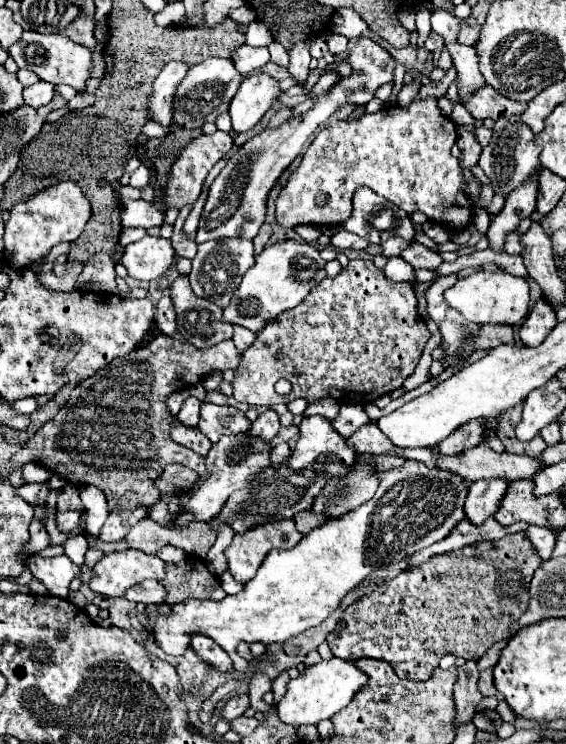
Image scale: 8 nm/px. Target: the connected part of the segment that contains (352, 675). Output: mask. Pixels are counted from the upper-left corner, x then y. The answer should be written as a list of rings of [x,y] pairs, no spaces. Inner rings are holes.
[[[341,658],[321,660],[319,664],[305,668],[295,680],[289,680],[287,694],[277,704],[277,716],[281,722],[293,728],[299,728],[303,724],[317,726],[321,720],[327,720],[333,714],[337,714],[341,708],[345,708],[347,702],[353,700],[355,692],[365,684],[367,684],[367,676],[359,668],[355,668],[353,662]]]

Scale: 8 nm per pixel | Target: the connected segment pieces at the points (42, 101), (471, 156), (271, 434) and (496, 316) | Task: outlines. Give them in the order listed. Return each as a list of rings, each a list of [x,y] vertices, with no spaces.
[[[37,82],[23,90],[23,98],[25,98],[25,104],[31,108],[45,106],[53,100],[53,86],[47,82]]]
[[[459,128],[457,146],[461,148],[461,156],[459,156],[459,166],[461,166],[461,170],[473,168],[473,166],[477,164],[477,160],[479,160],[479,154],[481,154],[481,146],[479,146],[479,142],[475,140],[473,132],[467,132],[467,130],[461,130],[461,128]]]
[[[273,410],[259,414],[259,418],[251,424],[249,432],[257,438],[263,438],[263,442],[271,442],[279,432],[279,416]]]
[[[479,270],[467,278],[461,278],[445,292],[445,300],[451,308],[463,314],[467,324],[509,324],[519,326],[529,310],[529,284],[525,278],[515,278],[507,272]]]

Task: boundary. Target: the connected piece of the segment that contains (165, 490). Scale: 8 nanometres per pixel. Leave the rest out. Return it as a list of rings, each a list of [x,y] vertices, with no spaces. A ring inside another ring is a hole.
[[[171,464],[165,474],[161,478],[155,480],[155,486],[159,488],[161,494],[173,494],[175,490],[183,490],[183,488],[191,488],[197,482],[197,474],[191,472],[185,466],[179,464]]]

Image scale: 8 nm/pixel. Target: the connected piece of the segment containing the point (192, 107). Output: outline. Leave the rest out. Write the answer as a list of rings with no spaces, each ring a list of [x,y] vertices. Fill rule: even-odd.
[[[207,58],[189,68],[187,78],[175,90],[175,126],[193,130],[201,128],[207,122],[215,122],[215,118],[229,110],[229,102],[235,96],[241,84],[241,76],[229,58]]]

